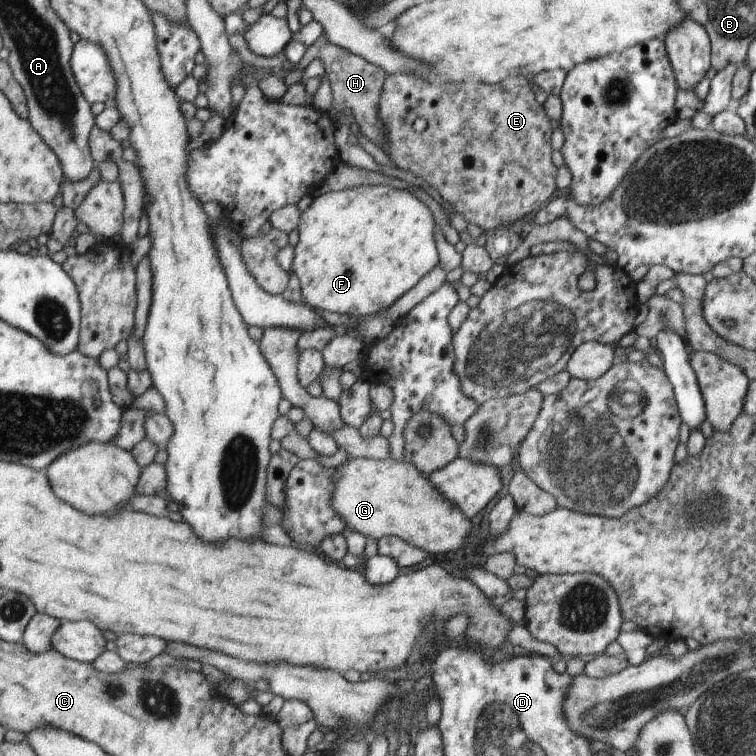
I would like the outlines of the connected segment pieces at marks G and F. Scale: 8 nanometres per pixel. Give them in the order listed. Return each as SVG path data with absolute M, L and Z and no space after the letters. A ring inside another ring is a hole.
M348 458L343 465L335 467L332 506L349 527L349 531L360 532L365 538L399 537L411 546L419 547L429 554L443 554L459 550L465 542L473 540L470 534L477 535L467 518L453 503L450 503L412 463L403 460Z
M379 184L327 191L313 198L303 210L296 230L297 243L290 270L299 280L302 301L323 312L362 318L378 315L437 264L433 218L427 206L407 189Z

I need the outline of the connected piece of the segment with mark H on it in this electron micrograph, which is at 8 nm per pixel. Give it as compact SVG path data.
M322 34L315 42L306 47L298 63L290 66L290 71L304 69L314 58L320 58L324 64L325 74L327 74L331 89L331 110L329 112L333 114L334 121L342 121L342 113L347 108L351 111L351 125L356 127L372 143L384 150L386 131L376 113L380 90L385 77L383 70L347 49L328 43Z

